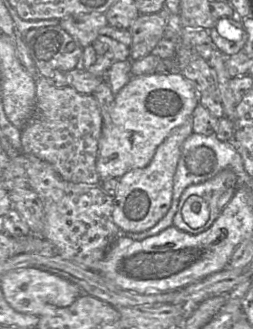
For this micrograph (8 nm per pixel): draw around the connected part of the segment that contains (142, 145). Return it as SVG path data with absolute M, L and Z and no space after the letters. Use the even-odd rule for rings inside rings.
M155 73L133 76L131 80L114 96L114 103L110 113L109 125L103 125L98 144L98 153L96 161L96 170L101 180L108 178L120 178L132 169L146 167L152 160L157 147L170 135L170 133L180 125L182 125L188 117L191 117L196 106L199 104L199 95L193 85L180 73Z

